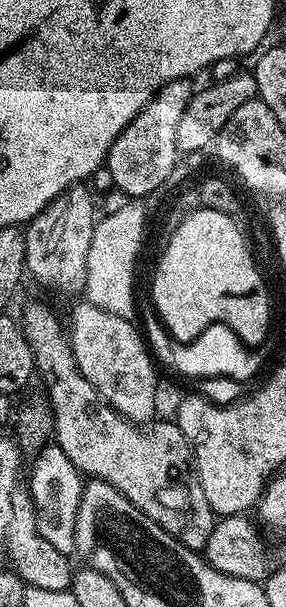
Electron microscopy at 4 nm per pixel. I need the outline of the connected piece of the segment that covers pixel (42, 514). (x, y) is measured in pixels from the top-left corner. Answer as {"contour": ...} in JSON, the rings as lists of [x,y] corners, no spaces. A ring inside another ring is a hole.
{"contour":[[[49,443],[36,454],[27,479],[28,492],[34,503],[39,537],[48,540],[57,551],[72,554],[75,550],[77,507],[80,506],[84,480],[82,474],[59,445]]]}

